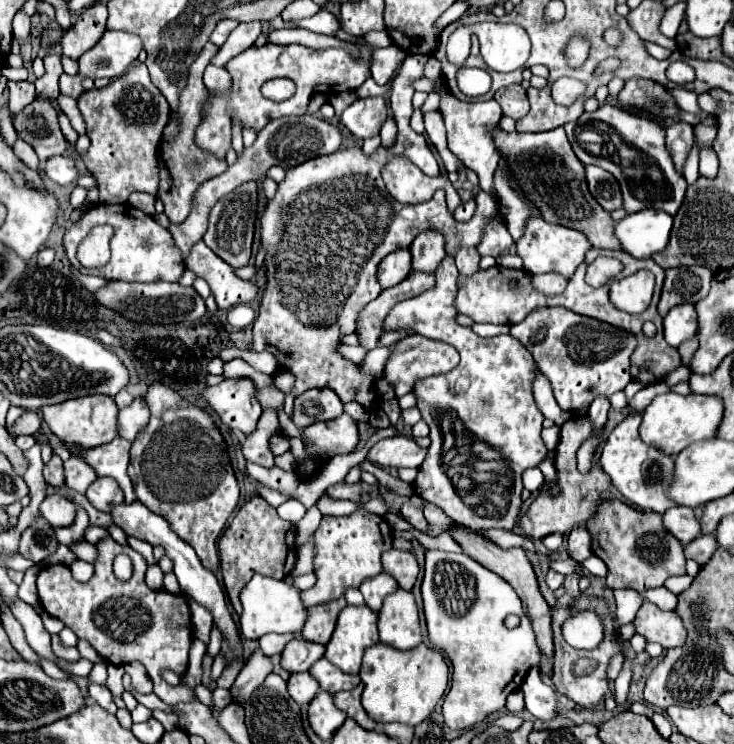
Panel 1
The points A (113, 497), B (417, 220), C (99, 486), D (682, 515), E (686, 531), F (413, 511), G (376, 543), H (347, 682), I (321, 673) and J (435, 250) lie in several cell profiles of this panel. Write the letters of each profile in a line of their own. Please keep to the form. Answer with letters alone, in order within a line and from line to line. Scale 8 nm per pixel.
A C
B
D E
F
G
H I
J

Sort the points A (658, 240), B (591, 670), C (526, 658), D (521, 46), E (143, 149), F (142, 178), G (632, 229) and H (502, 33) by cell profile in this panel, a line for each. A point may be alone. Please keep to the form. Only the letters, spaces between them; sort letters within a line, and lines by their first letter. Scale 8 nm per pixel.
A G
B
C
D H
E F

